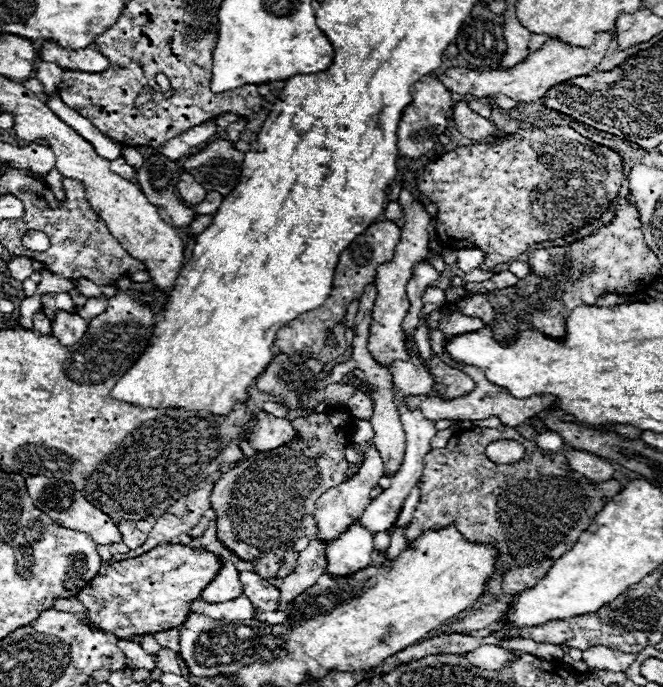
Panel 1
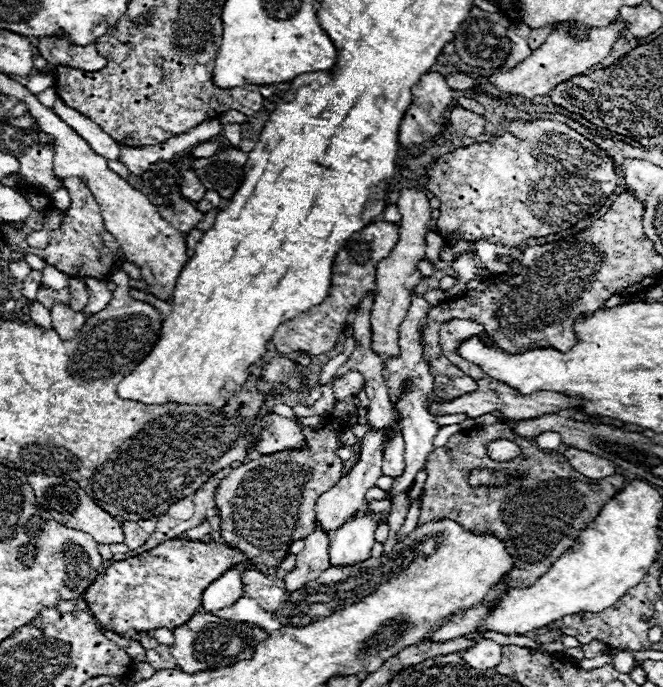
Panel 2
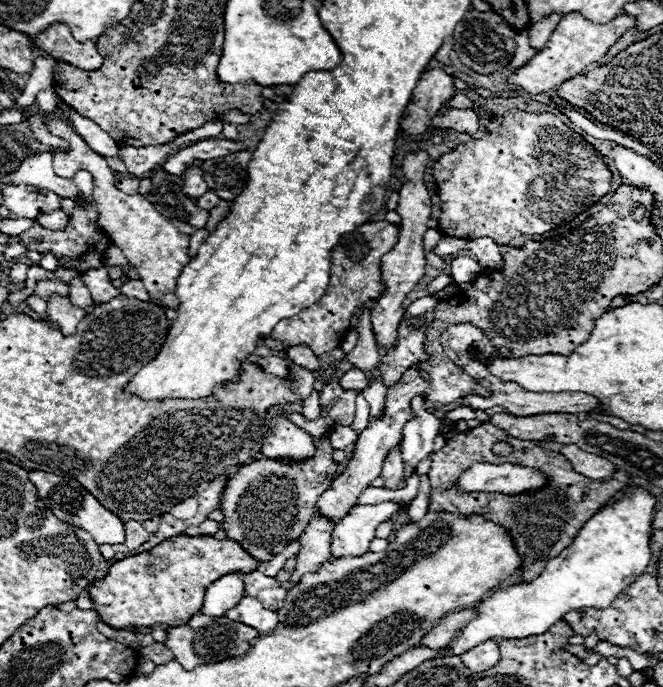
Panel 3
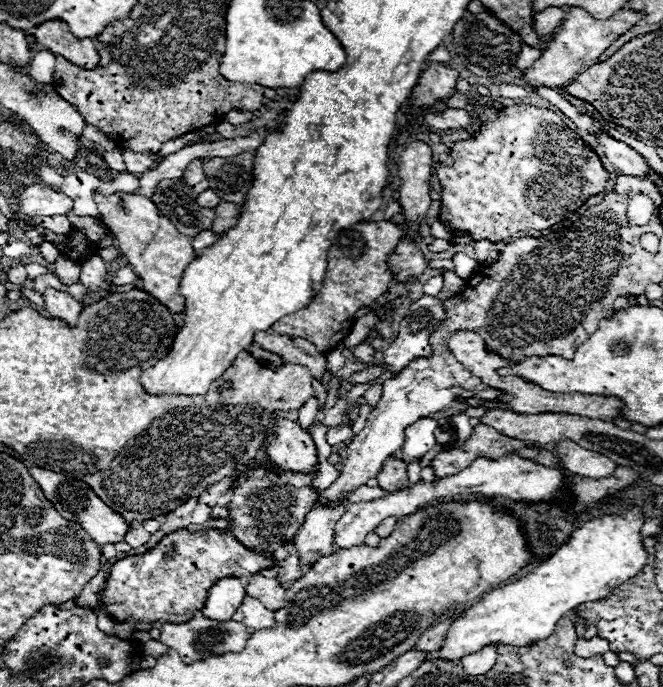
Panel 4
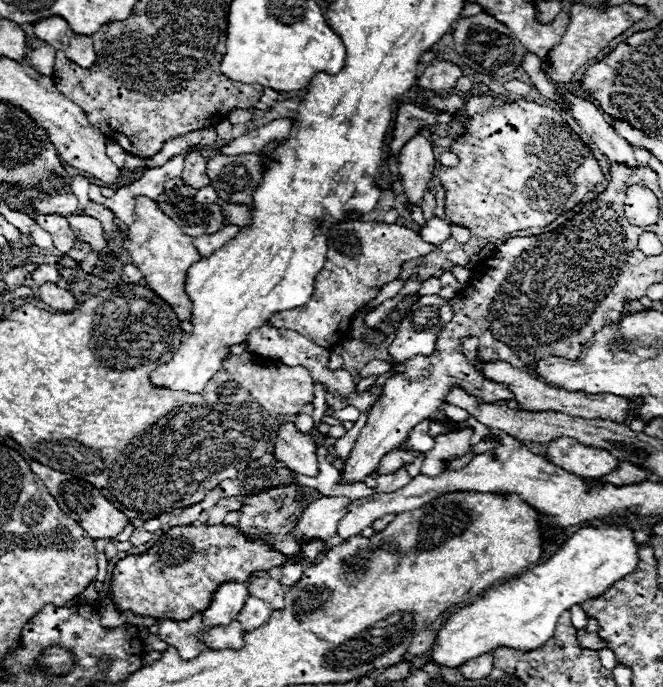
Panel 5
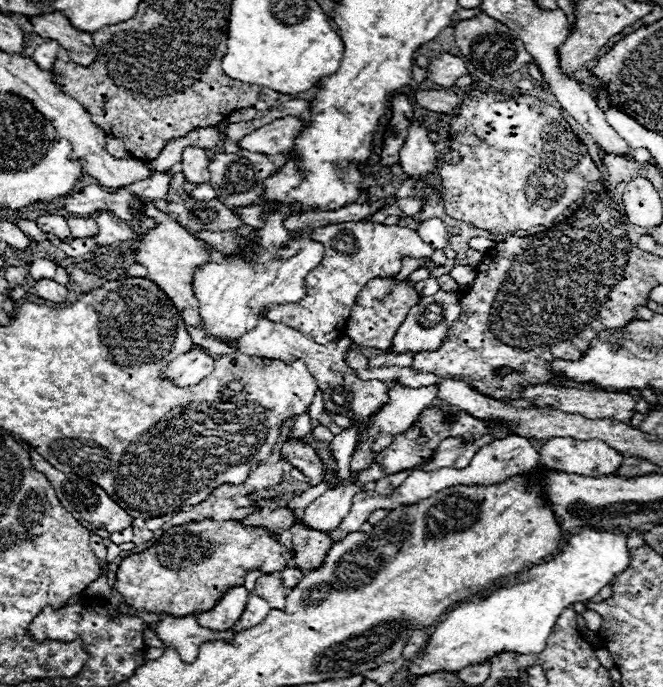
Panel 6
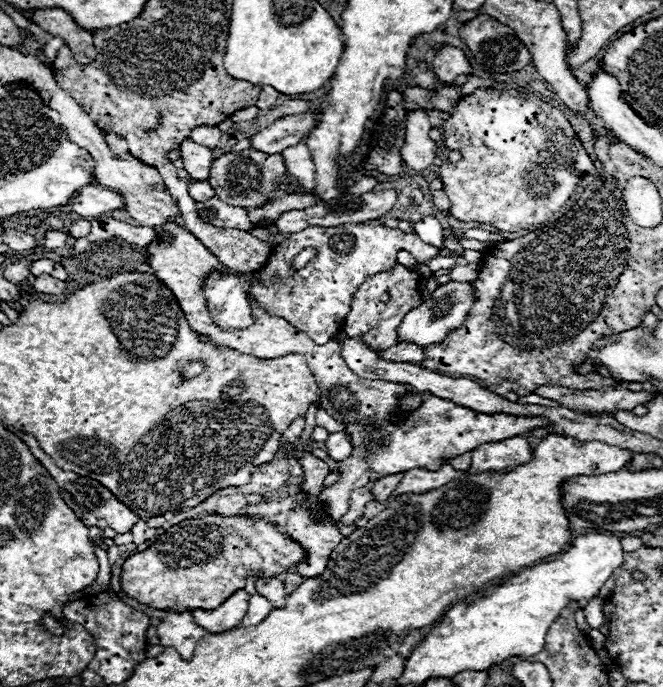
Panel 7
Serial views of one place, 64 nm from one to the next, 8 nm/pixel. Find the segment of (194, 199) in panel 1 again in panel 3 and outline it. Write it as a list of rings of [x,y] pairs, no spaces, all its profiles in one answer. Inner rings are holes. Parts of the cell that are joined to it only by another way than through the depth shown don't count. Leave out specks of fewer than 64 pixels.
[[[190,166],[184,172],[184,194],[192,196],[192,198],[200,198],[206,190],[208,190],[208,186],[202,178],[202,170],[198,166]]]

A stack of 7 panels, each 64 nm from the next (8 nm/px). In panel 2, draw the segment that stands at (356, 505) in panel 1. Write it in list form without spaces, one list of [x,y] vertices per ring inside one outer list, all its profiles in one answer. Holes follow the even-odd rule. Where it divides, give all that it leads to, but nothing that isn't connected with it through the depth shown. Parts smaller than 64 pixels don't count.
[[[368,430],[366,436],[360,440],[360,452],[358,452],[358,460],[352,466],[352,470],[340,478],[340,482],[336,486],[332,486],[332,490],[324,492],[318,502],[316,502],[316,520],[320,522],[320,526],[326,532],[334,532],[338,526],[342,526],[344,522],[348,522],[352,518],[352,514],[356,514],[358,510],[364,510],[364,496],[366,492],[376,486],[376,480],[382,476],[382,456],[384,456],[384,442],[394,438],[394,430]]]

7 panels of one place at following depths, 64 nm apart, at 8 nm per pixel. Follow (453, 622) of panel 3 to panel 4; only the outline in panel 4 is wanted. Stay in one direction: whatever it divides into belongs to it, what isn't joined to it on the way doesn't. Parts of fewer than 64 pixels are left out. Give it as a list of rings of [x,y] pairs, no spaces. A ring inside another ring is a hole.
[[[448,618],[448,620],[444,620],[444,622],[438,622],[436,626],[428,628],[428,630],[418,638],[414,650],[420,650],[420,652],[434,652],[434,650],[438,650],[438,648],[442,646],[442,642],[444,642],[444,632],[446,632],[448,626],[452,624],[452,620],[454,620],[454,618]]]

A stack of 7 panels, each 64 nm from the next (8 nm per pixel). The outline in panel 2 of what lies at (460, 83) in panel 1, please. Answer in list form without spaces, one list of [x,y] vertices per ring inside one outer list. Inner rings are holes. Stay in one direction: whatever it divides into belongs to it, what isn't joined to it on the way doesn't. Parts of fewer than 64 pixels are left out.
[[[616,20],[612,22],[612,26],[604,26],[604,28],[590,28],[588,30],[588,38],[586,40],[574,40],[568,30],[570,30],[572,22],[564,22],[560,24],[550,36],[548,40],[534,50],[524,62],[520,62],[516,68],[508,70],[508,72],[500,72],[490,76],[488,80],[502,92],[506,94],[514,94],[514,96],[524,96],[524,98],[534,98],[534,96],[544,96],[550,90],[554,90],[560,82],[570,80],[572,76],[584,74],[588,68],[592,68],[594,64],[602,62],[608,54],[612,44],[620,38],[626,22],[624,20]],[[448,74],[446,76],[446,82],[452,90],[468,90],[468,88],[474,88],[474,78],[470,76],[464,76],[464,74]]]

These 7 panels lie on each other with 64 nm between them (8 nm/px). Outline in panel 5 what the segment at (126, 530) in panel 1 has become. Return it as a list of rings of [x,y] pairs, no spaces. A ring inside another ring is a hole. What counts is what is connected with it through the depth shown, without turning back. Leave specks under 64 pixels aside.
[[[130,520],[130,524],[134,526],[134,534],[132,534],[132,538],[130,538],[130,542],[132,542],[134,546],[140,546],[140,544],[146,544],[148,540],[152,540],[152,532],[144,530],[142,520]]]

